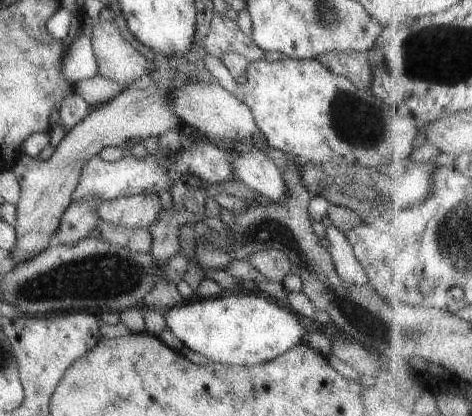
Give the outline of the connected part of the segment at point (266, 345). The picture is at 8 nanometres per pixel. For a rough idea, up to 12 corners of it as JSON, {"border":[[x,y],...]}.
{"border":[[236,291],[164,320],[207,361],[273,360],[305,332],[287,305]]}

